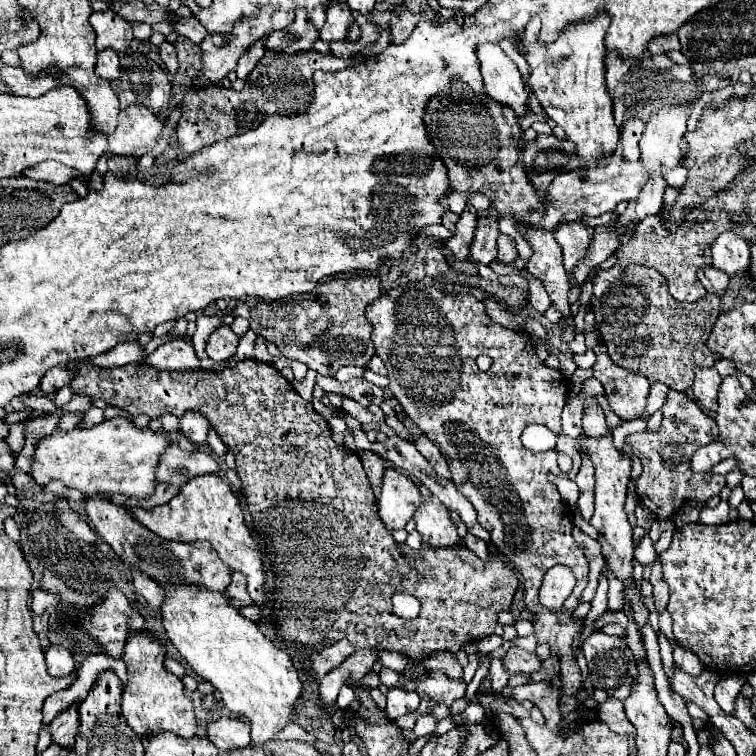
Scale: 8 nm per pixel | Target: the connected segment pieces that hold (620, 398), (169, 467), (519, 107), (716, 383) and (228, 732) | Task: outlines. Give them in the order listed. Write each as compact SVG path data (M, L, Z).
M605 344L595 346L593 352L597 356L593 376L605 386L605 396L611 404L611 410L621 420L639 418L647 404L649 394L647 378L643 374L635 374L613 364Z
M177 444L167 448L159 464L159 482L167 482L173 486L183 486L195 476L203 474L219 474L219 462L207 452L185 452Z
M479 44L477 58L487 94L501 104L511 106L517 116L525 116L529 94L525 92L525 84L517 66L505 56L499 44Z
M695 368L693 394L695 400L709 412L717 410L717 390L721 386L721 376L715 368Z
M225 716L207 724L207 738L219 750L239 750L251 744L249 730L251 728L247 722L233 716Z

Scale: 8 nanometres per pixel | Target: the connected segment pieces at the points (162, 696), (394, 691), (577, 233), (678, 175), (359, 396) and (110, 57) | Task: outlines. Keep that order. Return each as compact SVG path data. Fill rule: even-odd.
M141 632L127 640L123 662L127 666L129 680L123 692L123 716L127 718L129 728L141 738L147 738L153 732L175 732L179 736L191 738L197 734L193 702L187 698L181 680L163 670L163 654L165 644L153 634Z
M389 688L389 694L387 694L387 716L391 720L397 720L399 716L403 714L409 714L409 712L415 712L419 708L419 696L415 692L405 692L405 690L399 690L399 688Z
M561 222L555 230L555 240L563 250L563 266L571 274L575 262L579 262L579 258L583 258L587 252L591 230L581 222Z
M679 164L675 170L663 170L663 174L667 176L667 182L669 182L669 186L673 186L673 188L683 186L683 182L687 180L687 168L681 166L681 164Z
M317 376L317 386L321 386L325 392L333 392L339 396L347 396L353 398L355 402L359 402L361 406L369 406L369 404L381 404L383 402L383 390L363 378L351 378L349 382L337 382L335 378L329 376Z
M111 48L99 52L95 72L105 80L115 82L119 78L119 56L117 56L117 52L111 50Z

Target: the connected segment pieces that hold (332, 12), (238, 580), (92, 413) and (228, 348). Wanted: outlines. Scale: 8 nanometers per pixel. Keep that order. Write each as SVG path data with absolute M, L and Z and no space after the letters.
M331 2L325 10L325 24L319 28L319 38L325 40L327 44L331 40L345 40L347 28L349 28L349 20L353 18L351 10L347 10L345 2Z
M233 572L233 580L225 592L229 592L239 606L251 606L253 604L251 596L247 594L247 580L241 572Z
M91 406L91 408L83 414L83 418L81 418L81 422L77 424L77 428L93 428L93 426L97 426L101 420L103 420L103 412L101 412L99 408Z
M219 326L207 340L205 352L213 362L223 362L231 358L237 350L239 336L229 328L229 326Z

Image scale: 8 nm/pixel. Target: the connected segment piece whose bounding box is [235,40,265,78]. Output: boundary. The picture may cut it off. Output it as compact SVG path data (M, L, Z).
M262 40L256 41L251 45L251 48L247 48L247 52L239 58L239 62L237 62L237 78L245 78L253 68L255 68L255 64L263 58L265 54L265 48Z

